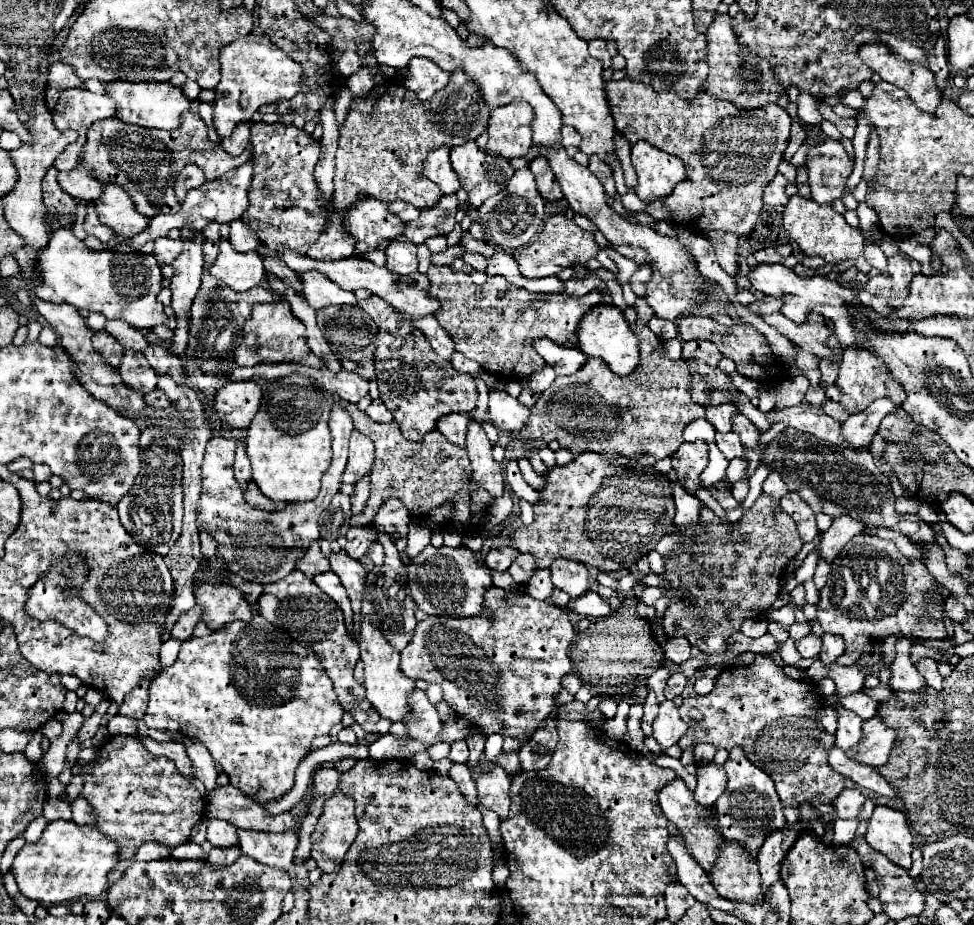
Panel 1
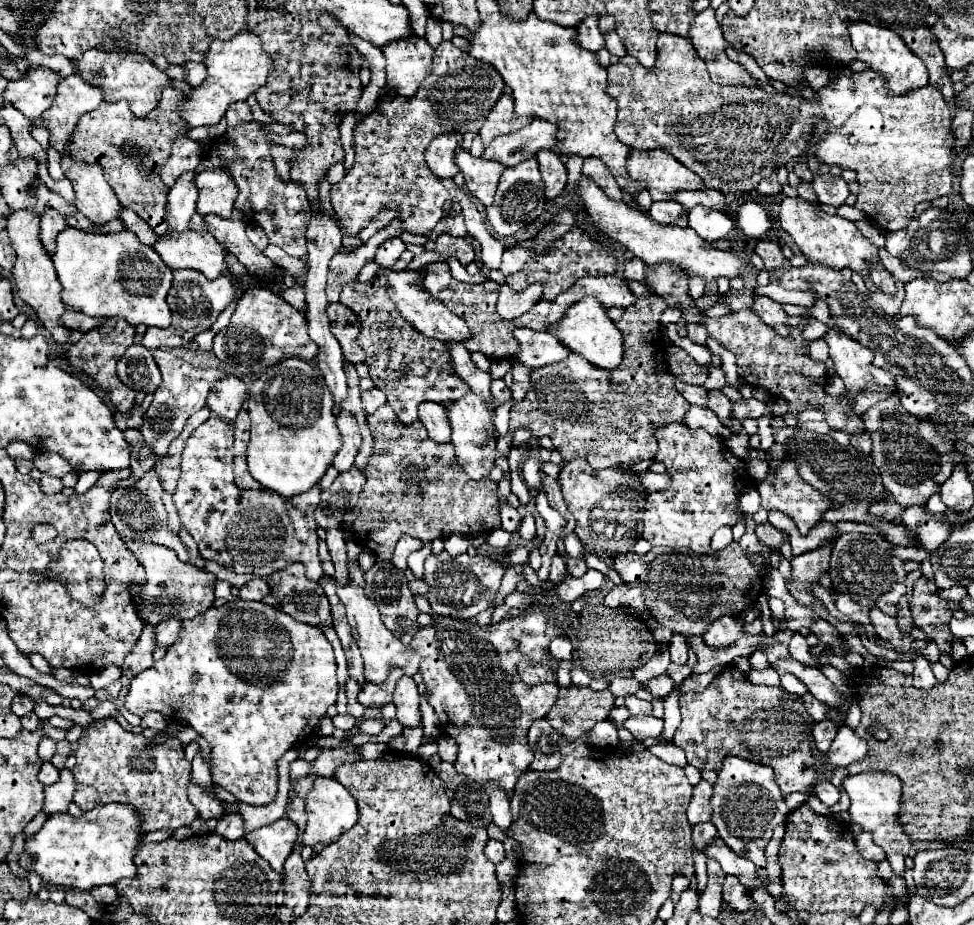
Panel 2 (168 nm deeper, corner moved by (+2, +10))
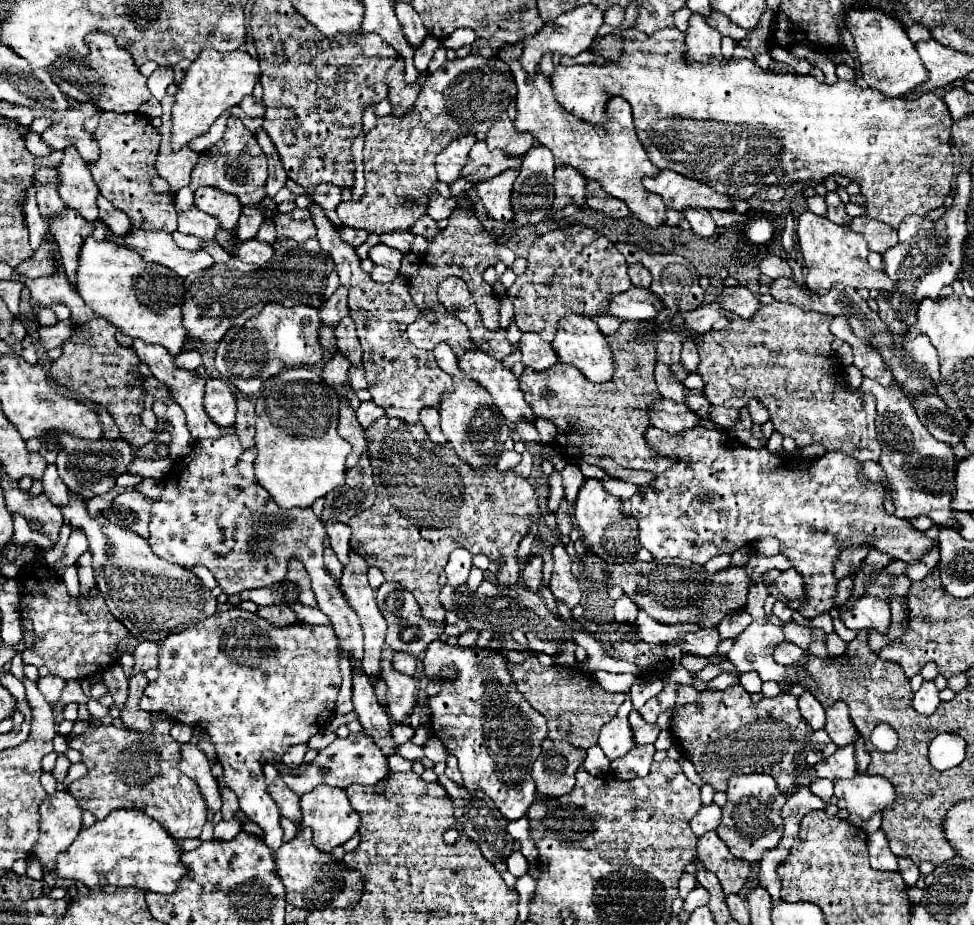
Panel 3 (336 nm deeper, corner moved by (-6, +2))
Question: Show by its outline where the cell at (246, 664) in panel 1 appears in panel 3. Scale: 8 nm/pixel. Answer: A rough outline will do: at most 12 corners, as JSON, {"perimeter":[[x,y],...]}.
{"perimeter":[[232,607],[160,643],[140,709],[210,735],[264,829],[264,751],[308,743],[342,677],[332,625]]}

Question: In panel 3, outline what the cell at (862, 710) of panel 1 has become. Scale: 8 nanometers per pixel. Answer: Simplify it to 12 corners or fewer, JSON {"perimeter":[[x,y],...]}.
{"perimeter":[[782,641],[774,651],[774,661],[792,665],[802,659],[802,649]]}

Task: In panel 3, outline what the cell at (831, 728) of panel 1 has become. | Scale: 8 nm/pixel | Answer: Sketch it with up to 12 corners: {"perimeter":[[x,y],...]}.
{"perimeter":[[812,693],[798,697],[798,709],[812,729],[824,729],[824,707]]}

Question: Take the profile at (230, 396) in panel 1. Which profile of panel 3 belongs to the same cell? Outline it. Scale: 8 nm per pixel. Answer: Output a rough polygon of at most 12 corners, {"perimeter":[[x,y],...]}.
{"perimeter":[[222,379],[204,385],[204,411],[218,427],[236,421],[236,397]]}

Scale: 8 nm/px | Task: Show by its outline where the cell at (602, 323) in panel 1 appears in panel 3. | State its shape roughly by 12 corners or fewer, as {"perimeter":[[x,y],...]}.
{"perimeter":[[594,319],[558,321],[552,347],[588,381],[614,373],[612,351]]}

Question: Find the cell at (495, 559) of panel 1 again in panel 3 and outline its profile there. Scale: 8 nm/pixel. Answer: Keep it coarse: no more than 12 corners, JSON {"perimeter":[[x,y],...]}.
{"perimeter":[[542,557],[526,563],[524,587],[538,591],[542,579]]}

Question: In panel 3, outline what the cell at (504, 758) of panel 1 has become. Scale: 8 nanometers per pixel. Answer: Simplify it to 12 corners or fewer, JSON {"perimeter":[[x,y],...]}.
{"perimeter":[[432,641],[430,727],[506,819],[536,799],[546,719],[506,655]]}

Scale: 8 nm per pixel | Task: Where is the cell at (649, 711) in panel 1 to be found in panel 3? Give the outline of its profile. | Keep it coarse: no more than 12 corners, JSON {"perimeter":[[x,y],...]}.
{"perimeter":[[638,711],[630,715],[636,745],[654,743],[660,733],[656,725],[644,723]]}

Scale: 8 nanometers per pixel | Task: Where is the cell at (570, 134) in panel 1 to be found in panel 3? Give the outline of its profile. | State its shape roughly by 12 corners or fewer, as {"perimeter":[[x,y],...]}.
{"perimeter":[[478,141],[460,171],[470,183],[482,183],[520,167],[520,157],[508,159]]}

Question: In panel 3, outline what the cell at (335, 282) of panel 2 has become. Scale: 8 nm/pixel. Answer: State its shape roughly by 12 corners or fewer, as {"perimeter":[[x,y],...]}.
{"perimeter":[[340,287],[320,307],[320,319],[336,327],[348,315],[346,291]]}

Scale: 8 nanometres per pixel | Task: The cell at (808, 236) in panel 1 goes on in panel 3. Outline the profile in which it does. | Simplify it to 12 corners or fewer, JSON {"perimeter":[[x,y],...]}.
{"perimeter":[[806,211],[798,243],[806,287],[892,294],[862,235]]}

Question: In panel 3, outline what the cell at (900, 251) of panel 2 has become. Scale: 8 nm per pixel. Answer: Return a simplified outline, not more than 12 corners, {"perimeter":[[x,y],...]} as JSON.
{"perimeter":[[920,215],[906,217],[898,227],[902,243],[920,229],[932,229],[934,221]]}

